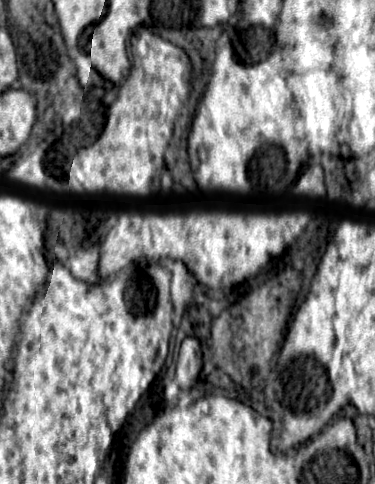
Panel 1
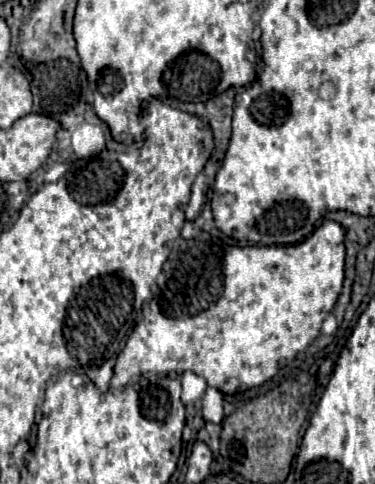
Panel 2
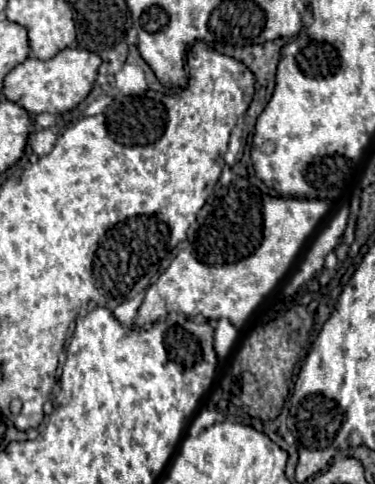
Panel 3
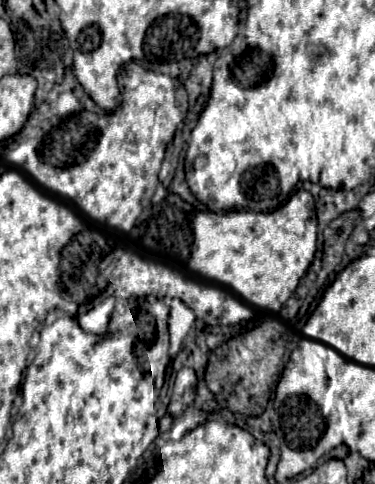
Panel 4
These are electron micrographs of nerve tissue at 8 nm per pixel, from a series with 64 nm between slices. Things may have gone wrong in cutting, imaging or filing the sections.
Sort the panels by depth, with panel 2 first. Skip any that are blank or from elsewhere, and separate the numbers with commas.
2, 3, 4, 1

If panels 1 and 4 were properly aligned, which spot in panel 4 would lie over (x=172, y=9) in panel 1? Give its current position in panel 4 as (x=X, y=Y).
(x=165, y=41)

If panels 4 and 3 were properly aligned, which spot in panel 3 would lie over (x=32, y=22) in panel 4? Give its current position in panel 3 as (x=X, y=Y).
(x=93, y=0)

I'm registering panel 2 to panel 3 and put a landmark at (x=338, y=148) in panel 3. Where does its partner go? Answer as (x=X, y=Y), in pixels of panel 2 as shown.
(x=290, y=191)

